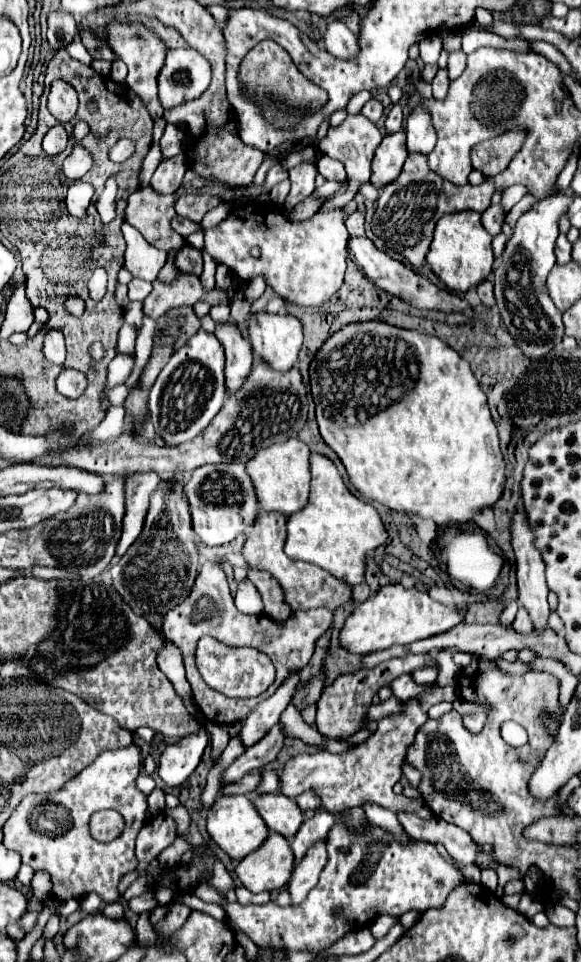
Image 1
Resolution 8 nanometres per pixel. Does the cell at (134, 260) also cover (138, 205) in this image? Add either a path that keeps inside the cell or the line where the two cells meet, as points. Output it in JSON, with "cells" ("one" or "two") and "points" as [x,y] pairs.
{"cells":"two","points":[[125,221],[128,221],[128,224],[134,225],[151,245],[154,245],[157,249],[162,249],[168,254]]}

